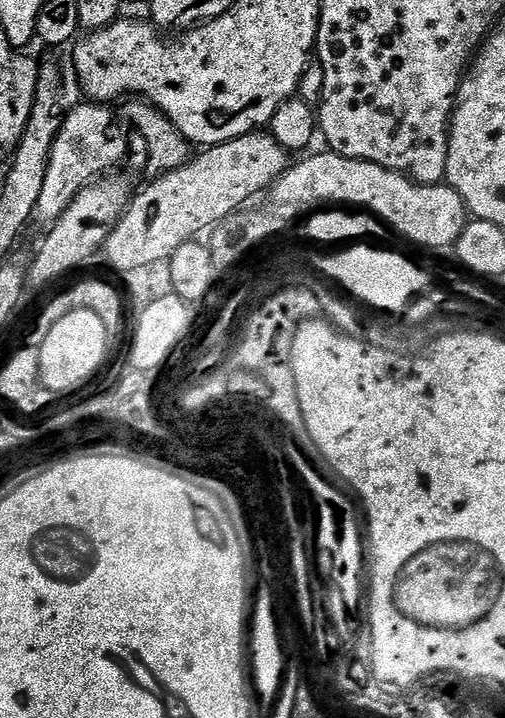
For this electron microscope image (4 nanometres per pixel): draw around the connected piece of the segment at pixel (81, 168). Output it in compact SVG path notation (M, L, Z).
M128 98L115 106L108 102L83 103L64 116L62 126L54 138L46 166L46 182L42 182L42 194L38 194L37 221L56 221L87 184L116 170L123 162L124 155L129 155L128 135L131 132L141 136L139 139L147 148L146 162L152 174L172 172L190 158L190 145L176 129L174 122L170 122L170 118L166 118L147 100Z

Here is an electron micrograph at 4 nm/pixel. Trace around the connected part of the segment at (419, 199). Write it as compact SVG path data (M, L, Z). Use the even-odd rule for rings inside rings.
M323 150L317 156L305 155L289 166L276 181L270 195L276 208L282 206L305 206L314 200L360 200L369 202L382 215L404 227L413 238L425 242L445 241L458 230L460 221L467 213L464 199L447 183L417 184L415 180L374 162L355 160L340 156L337 152ZM308 156L308 157L307 157Z

